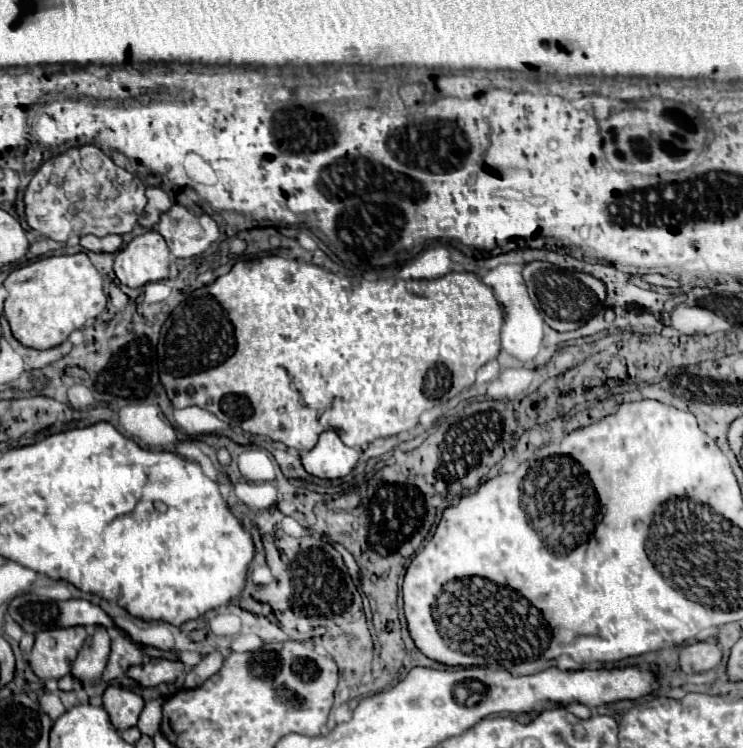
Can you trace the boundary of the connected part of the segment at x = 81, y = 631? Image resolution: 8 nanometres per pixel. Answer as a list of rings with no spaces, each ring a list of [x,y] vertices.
[[[83,626],[53,628],[35,634],[35,644],[29,654],[29,666],[41,680],[63,678],[71,672],[71,664],[81,650],[87,632]]]

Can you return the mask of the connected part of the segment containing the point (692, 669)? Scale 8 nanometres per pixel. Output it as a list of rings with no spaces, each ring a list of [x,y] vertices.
[[[697,642],[681,648],[679,666],[685,674],[703,674],[713,670],[721,662],[721,650],[717,644]]]

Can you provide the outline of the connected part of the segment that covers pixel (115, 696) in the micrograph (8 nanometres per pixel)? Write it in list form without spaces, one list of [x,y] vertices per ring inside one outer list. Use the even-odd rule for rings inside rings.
[[[109,686],[103,694],[103,708],[109,714],[111,724],[119,732],[123,732],[127,728],[137,726],[139,714],[145,708],[145,700],[131,690],[125,690],[119,686]]]

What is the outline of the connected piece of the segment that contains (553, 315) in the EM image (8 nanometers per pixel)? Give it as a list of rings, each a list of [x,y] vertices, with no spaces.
[[[527,262],[523,266],[523,280],[533,304],[539,308],[545,322],[557,332],[585,326],[597,312],[601,312],[605,302],[605,284],[599,278],[577,270],[563,270],[549,262]]]

